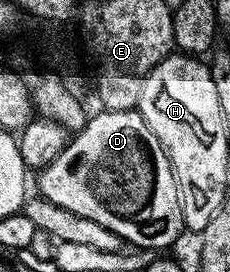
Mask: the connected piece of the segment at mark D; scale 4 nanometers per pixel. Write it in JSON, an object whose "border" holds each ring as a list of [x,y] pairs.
{"border":[[[102,109],[99,112],[99,115],[91,114],[87,118],[86,124],[76,131],[60,157],[52,161],[52,165],[37,172],[37,194],[52,201],[52,205],[60,205],[60,209],[68,209],[68,213],[76,213],[76,217],[88,217],[88,221],[96,221],[96,225],[112,229],[112,233],[119,235],[129,246],[131,243],[134,247],[170,249],[166,247],[172,246],[177,241],[178,234],[183,234],[184,231],[178,186],[170,158],[160,145],[156,133],[152,133],[152,129],[136,109]]]}

